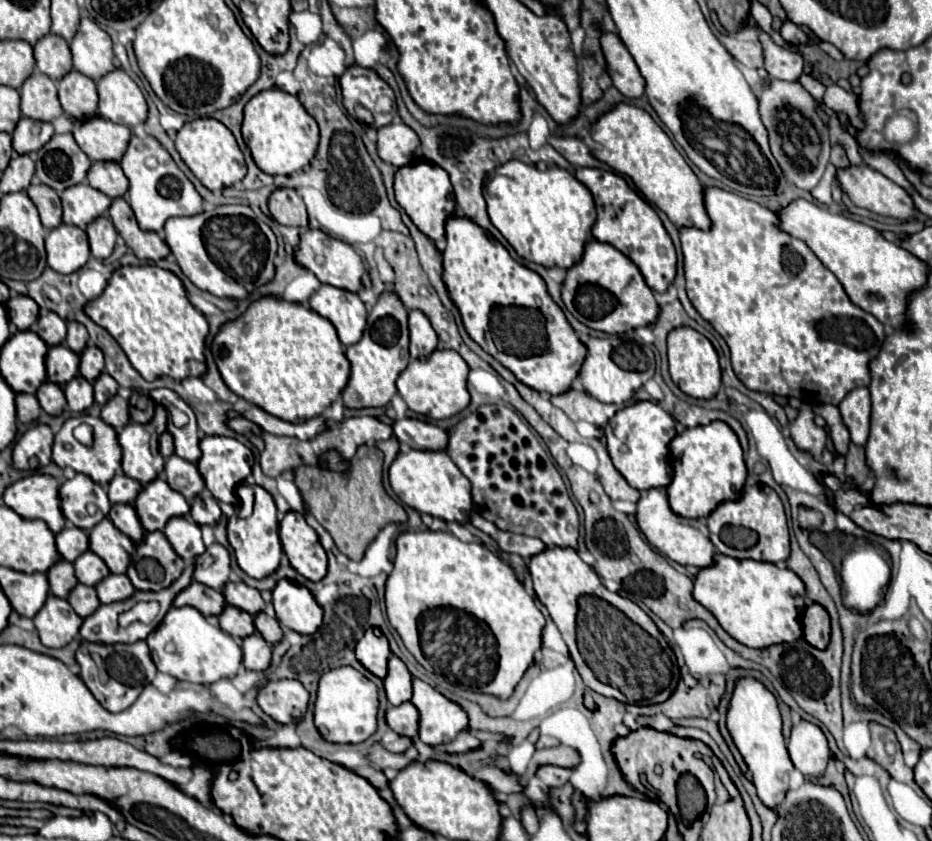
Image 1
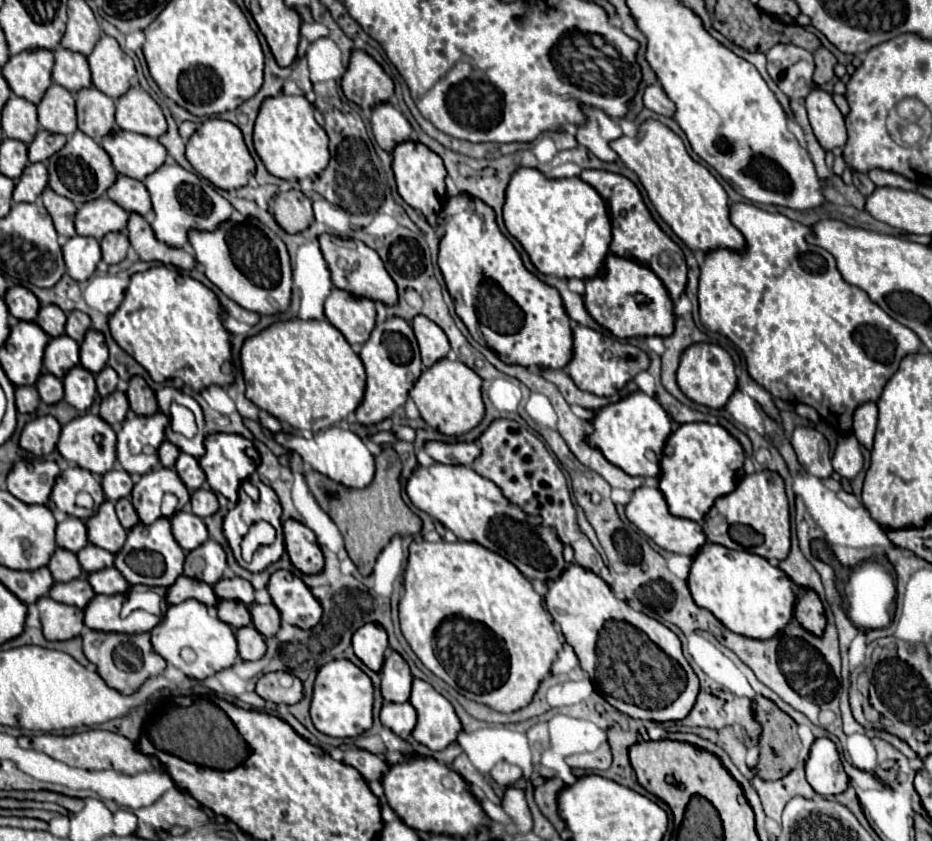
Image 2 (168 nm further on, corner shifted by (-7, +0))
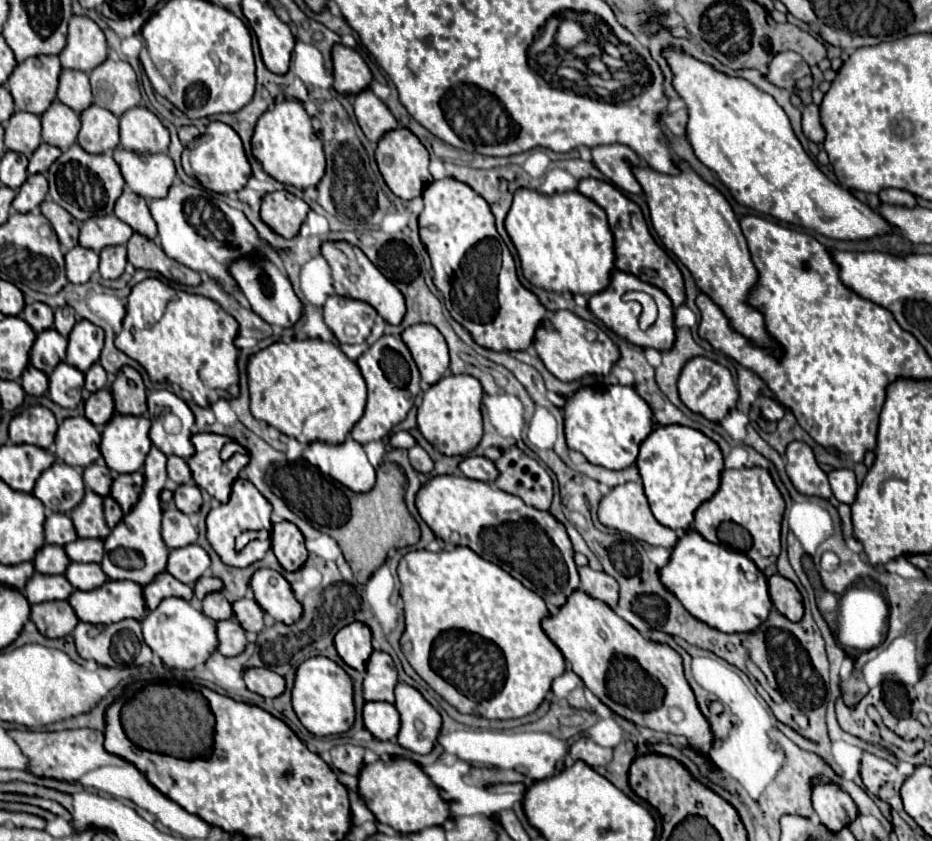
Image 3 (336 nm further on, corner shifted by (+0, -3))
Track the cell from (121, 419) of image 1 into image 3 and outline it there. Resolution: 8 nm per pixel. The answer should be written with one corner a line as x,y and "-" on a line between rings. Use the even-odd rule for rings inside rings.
100,389
86,399
86,417
96,427
104,427
114,417
114,399
108,389

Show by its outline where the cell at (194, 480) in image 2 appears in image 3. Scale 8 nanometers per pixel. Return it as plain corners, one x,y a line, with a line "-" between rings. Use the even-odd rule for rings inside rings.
170,455
168,457
168,477
176,483
176,485
186,485
192,483
192,471
188,467
188,463
182,457

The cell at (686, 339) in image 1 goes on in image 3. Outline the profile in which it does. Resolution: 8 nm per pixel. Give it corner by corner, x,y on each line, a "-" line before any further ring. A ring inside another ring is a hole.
692,357
682,373
680,373
680,379
678,379
678,391
680,391
680,399
682,403
694,411
694,413
700,413
704,415
706,419
710,421
720,421
724,419
724,415
736,405
738,401
738,389
734,385
734,379
730,375
730,371
712,361
712,359
706,359
706,357

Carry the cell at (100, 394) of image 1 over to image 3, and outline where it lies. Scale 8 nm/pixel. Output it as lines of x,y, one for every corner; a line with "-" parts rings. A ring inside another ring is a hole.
98,363
92,365
92,369
88,369
88,373
84,373
84,375
86,375
84,389
88,393
96,393
96,391
100,391
106,385
106,371

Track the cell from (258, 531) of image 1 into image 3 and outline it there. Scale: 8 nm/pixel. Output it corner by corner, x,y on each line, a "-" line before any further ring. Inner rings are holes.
236,479
234,485
232,485
232,495
230,495
230,501
228,503
222,503
218,509
212,509
208,513
208,519
206,519
206,525
208,525
208,541
210,545
216,549
216,553
220,555
220,559
226,563
226,565
232,565
232,567
248,567
252,565
254,561
260,561
264,559
264,555
270,551
270,539
266,541
250,541
240,553
234,551
234,539
242,533
242,531
248,531
248,529
266,529
266,531
272,531
272,521
270,521
270,515
272,515
272,505
270,501
246,479

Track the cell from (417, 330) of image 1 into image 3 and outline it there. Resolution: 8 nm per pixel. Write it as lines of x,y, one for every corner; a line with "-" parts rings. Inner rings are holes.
412,325
404,329
402,341
408,345
422,381
434,385
448,369
448,347
442,333
434,325

